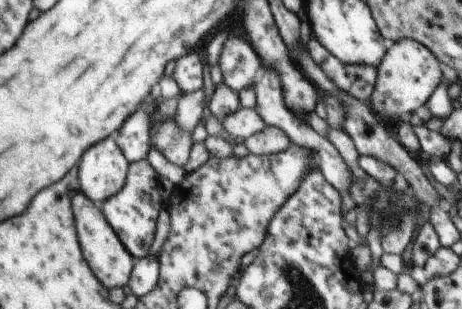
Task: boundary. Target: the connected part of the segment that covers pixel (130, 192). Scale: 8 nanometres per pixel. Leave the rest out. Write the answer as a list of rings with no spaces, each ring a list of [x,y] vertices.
[[[146,159],[131,163],[127,184],[123,190],[102,203],[100,208],[111,227],[115,229],[120,240],[123,241],[136,260],[150,254],[149,250],[152,240],[154,240],[154,230],[156,230],[156,218],[158,218],[160,208],[162,208],[162,196],[158,192],[158,174],[146,162]]]

